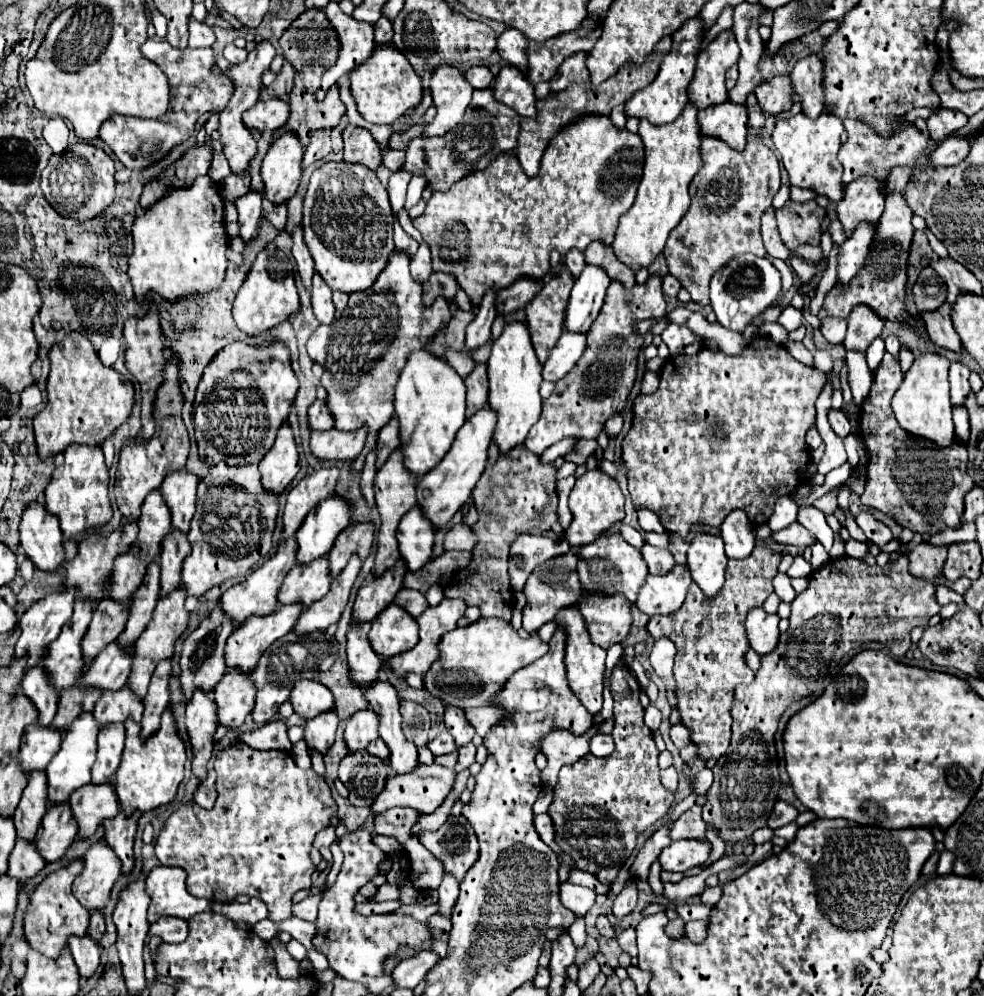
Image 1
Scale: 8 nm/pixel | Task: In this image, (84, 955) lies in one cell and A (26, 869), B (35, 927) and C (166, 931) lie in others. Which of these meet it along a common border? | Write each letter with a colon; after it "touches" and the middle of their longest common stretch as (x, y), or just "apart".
A: apart
B: touches (76, 935)
C: apart

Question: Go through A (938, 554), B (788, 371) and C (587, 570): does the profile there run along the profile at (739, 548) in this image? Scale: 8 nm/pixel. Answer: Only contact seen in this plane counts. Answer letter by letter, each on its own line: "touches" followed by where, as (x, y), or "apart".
A: apart
B: touches (740, 509)
C: apart

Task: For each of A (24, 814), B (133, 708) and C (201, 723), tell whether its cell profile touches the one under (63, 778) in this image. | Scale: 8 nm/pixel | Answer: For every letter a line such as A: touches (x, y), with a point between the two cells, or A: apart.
A: touches (47, 787)
B: touches (95, 718)
C: apart

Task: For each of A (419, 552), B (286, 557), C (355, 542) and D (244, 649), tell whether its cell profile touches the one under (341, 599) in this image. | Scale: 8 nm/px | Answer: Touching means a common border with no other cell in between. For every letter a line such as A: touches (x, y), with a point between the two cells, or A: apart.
A: apart
B: apart
C: touches (348, 560)
D: touches (297, 619)

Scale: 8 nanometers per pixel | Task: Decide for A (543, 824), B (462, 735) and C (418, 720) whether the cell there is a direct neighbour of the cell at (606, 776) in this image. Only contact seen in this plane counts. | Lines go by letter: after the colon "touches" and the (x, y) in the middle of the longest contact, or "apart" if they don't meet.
A: touches (553, 828)
B: apart
C: apart

